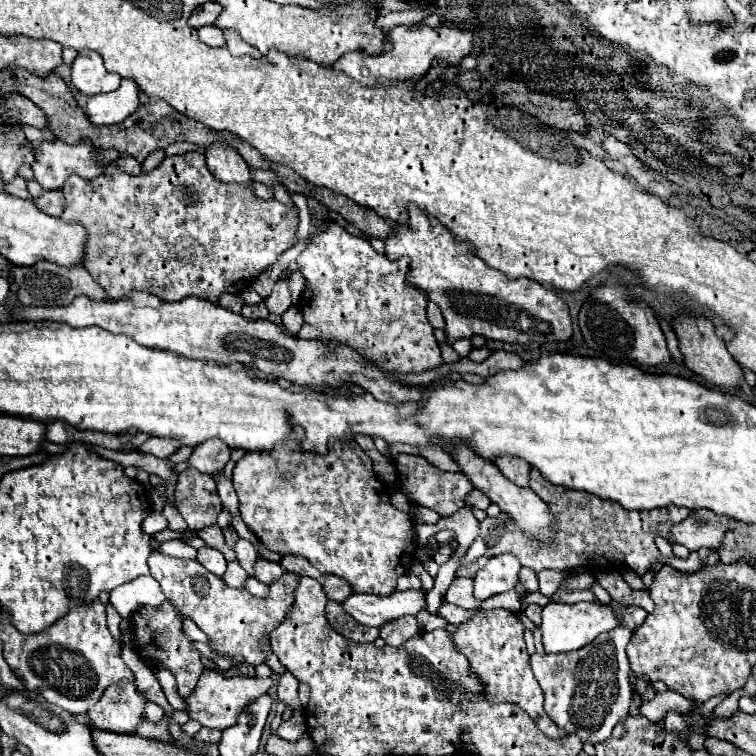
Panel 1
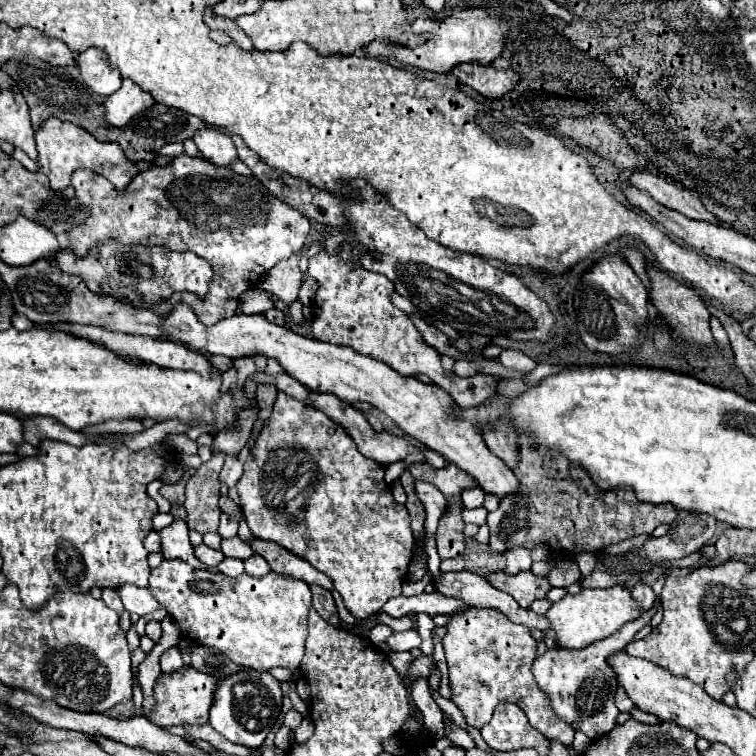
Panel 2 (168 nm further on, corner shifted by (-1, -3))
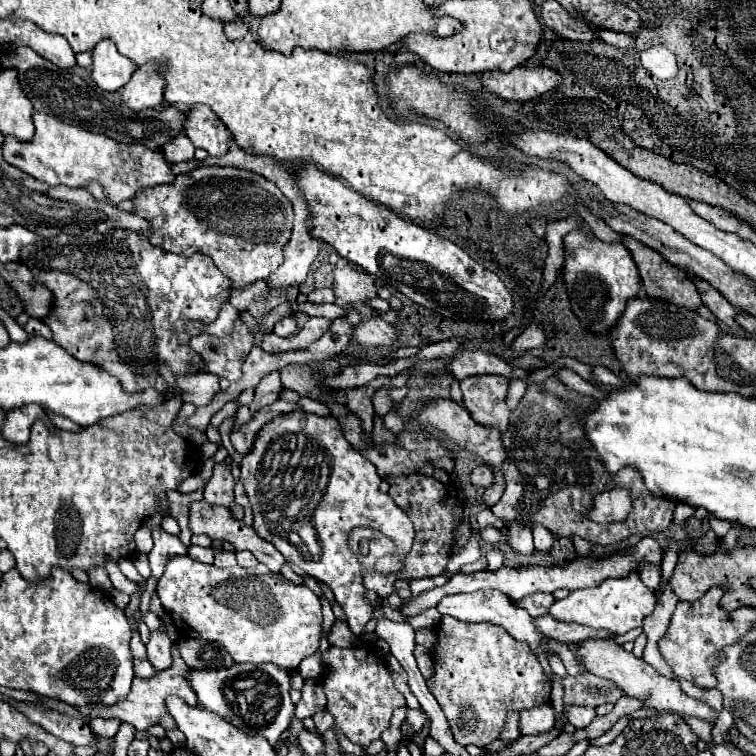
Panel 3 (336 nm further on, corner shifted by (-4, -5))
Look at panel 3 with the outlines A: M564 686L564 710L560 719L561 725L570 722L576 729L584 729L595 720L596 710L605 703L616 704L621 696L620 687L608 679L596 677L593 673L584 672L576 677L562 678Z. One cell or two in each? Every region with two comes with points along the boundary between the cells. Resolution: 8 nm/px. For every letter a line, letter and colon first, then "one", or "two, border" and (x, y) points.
A: two, border (594, 708), (572, 705), (566, 712), (566, 718), (569, 721)

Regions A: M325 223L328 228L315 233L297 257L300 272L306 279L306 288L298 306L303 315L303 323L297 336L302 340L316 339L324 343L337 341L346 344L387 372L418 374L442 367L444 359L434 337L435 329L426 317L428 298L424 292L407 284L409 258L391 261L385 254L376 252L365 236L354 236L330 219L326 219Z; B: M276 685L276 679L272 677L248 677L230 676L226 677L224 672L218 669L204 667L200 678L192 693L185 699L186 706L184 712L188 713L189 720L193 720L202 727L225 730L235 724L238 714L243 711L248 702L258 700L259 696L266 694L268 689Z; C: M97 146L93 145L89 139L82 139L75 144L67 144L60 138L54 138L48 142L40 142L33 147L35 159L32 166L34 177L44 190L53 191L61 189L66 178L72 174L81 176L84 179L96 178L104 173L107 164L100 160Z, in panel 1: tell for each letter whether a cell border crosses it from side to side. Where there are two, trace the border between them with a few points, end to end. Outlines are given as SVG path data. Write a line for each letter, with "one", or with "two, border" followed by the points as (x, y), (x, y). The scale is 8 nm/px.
A: one
B: one
C: one

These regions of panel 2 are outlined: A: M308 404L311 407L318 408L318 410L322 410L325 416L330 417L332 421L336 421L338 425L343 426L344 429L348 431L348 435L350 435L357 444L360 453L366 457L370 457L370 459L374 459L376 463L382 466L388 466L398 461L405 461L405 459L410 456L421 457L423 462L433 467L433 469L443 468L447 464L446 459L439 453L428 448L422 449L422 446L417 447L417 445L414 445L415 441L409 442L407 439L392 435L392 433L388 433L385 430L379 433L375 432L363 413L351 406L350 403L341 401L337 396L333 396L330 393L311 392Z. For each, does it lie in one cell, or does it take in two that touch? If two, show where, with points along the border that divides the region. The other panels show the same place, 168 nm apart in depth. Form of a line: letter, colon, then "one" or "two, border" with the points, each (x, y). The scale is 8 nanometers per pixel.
A: one

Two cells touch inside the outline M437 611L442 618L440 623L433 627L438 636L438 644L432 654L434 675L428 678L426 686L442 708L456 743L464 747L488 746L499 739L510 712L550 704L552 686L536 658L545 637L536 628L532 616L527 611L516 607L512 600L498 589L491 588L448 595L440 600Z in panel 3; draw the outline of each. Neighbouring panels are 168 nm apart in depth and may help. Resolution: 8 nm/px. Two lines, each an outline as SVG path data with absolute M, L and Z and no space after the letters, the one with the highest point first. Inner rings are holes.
M479 589L470 593L460 593L444 597L437 606L437 611L442 616L451 616L463 622L488 622L500 628L506 629L511 637L517 641L527 643L531 651L535 654L542 649L544 635L540 633L531 615L524 609L516 607L507 595L498 591L498 589Z
M442 616L440 623L433 629L438 636L438 644L432 654L434 675L428 678L426 686L442 708L456 743L464 747L488 746L499 739L510 712L550 704L552 686L536 654L527 643L511 637L506 629L488 622L463 622L451 616Z

